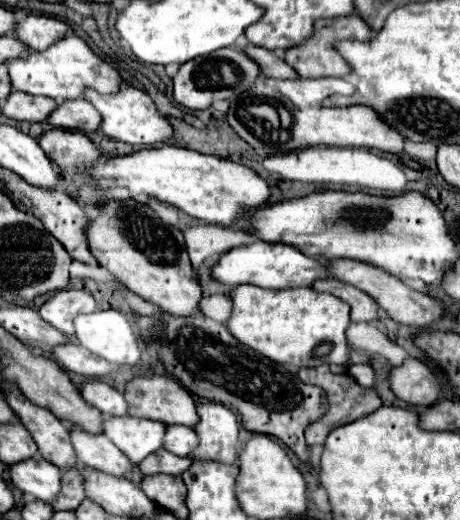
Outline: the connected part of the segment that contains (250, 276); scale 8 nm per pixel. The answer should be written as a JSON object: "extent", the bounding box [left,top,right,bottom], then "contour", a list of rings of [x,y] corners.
{"extent":[212,241,328,289],"contour":[[[254,241],[242,247],[234,247],[232,251],[224,253],[212,267],[212,277],[218,283],[236,287],[242,283],[264,287],[264,289],[290,289],[290,287],[310,287],[316,279],[328,277],[328,269],[324,263],[306,257],[302,251],[282,243],[266,243]]]}

